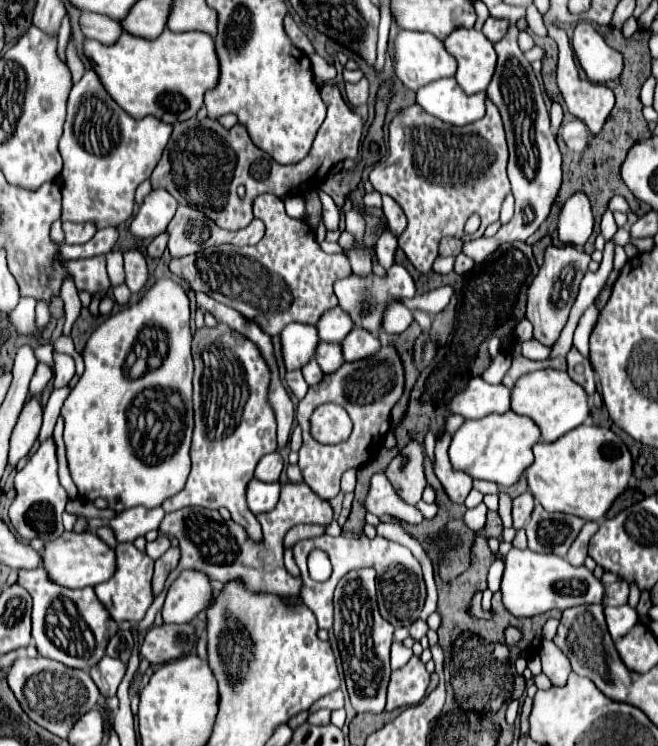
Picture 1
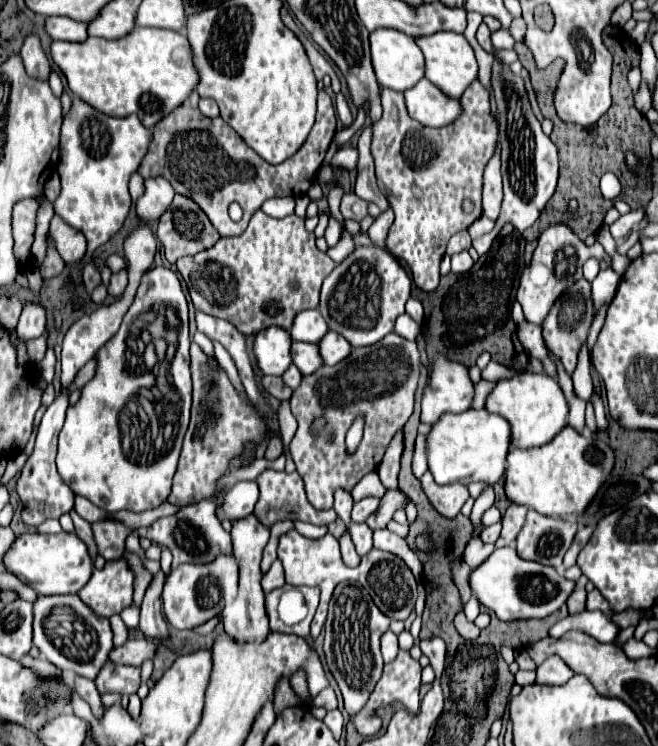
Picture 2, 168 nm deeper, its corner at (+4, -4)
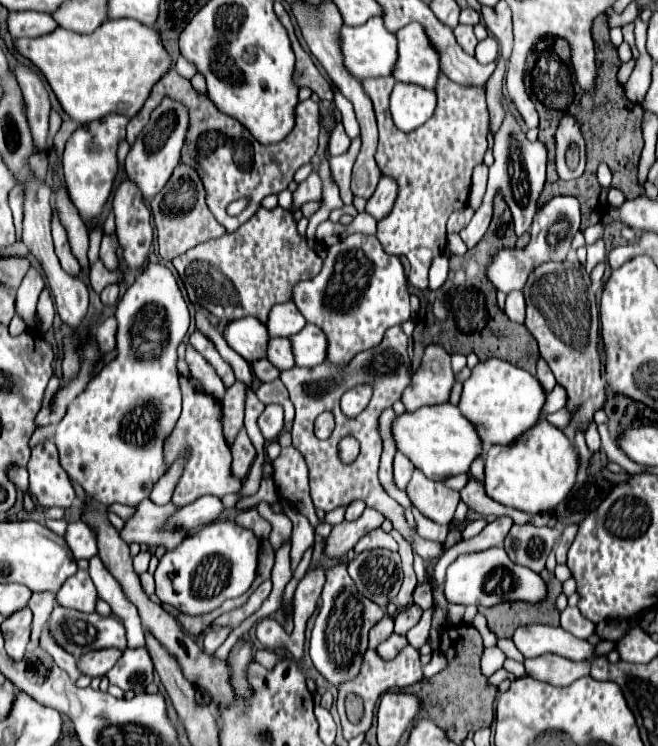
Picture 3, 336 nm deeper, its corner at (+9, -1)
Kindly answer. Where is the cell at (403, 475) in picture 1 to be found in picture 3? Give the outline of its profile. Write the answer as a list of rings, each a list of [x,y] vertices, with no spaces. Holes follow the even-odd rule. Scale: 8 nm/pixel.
[[[365,509],[361,513],[359,519],[355,521],[343,521],[339,525],[333,527],[333,531],[329,533],[329,537],[325,539],[325,555],[331,559],[341,559],[347,555],[349,549],[355,547],[355,543],[369,533],[371,529],[381,527],[381,523],[385,521],[385,517],[381,513],[377,513],[375,509]]]

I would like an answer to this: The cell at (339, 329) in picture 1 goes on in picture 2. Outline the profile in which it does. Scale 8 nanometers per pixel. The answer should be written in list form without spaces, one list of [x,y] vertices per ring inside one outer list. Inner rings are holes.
[[[304,310],[294,318],[294,324],[290,328],[292,340],[302,342],[318,342],[322,336],[326,336],[328,324],[322,320],[322,314],[318,310]]]

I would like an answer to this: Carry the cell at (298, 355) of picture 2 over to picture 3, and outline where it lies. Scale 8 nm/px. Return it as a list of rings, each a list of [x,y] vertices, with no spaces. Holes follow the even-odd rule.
[[[285,337],[269,339],[269,345],[267,345],[267,361],[271,361],[271,365],[277,367],[279,371],[291,369],[293,367],[293,353],[291,353],[289,339],[285,339]]]

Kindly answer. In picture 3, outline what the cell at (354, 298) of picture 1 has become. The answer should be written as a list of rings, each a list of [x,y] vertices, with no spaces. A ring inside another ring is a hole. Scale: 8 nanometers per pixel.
[[[353,233],[347,239],[343,239],[341,243],[327,247],[327,257],[323,259],[323,269],[313,279],[299,281],[293,287],[291,301],[297,305],[297,309],[301,311],[301,315],[305,317],[307,323],[317,325],[325,333],[327,361],[337,367],[349,365],[349,361],[357,353],[379,345],[385,329],[389,329],[393,325],[401,325],[403,321],[409,319],[409,313],[411,313],[407,277],[405,277],[399,257],[387,255],[377,237],[369,237],[369,235],[361,235],[361,233]]]

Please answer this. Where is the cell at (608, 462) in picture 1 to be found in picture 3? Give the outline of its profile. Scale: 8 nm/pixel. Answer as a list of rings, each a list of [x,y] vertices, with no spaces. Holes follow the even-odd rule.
[[[543,419],[533,425],[529,433],[523,433],[513,441],[513,445],[493,445],[487,451],[483,487],[485,493],[501,505],[515,507],[525,513],[551,511],[573,489],[577,467],[579,457],[573,443],[561,433],[561,429]]]

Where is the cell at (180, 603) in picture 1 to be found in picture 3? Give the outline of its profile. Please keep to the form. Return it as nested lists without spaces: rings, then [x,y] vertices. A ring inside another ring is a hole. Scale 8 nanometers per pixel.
[[[217,519],[205,527],[189,533],[189,537],[185,537],[185,541],[181,541],[181,545],[167,551],[159,559],[159,565],[155,571],[157,597],[161,599],[161,603],[169,603],[187,615],[209,613],[209,611],[217,609],[223,601],[241,597],[243,593],[249,591],[249,587],[253,585],[255,575],[257,575],[257,557],[259,557],[259,539],[255,537],[255,533],[251,529],[237,525],[233,519],[231,521]]]

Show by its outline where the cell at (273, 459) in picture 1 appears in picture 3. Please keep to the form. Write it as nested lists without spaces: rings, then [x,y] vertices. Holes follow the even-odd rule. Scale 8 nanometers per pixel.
[[[277,403],[267,405],[259,417],[259,427],[265,441],[273,441],[283,431],[283,407]]]

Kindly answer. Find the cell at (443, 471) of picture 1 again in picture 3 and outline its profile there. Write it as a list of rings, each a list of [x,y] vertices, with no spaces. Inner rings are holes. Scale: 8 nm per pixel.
[[[415,469],[413,479],[405,487],[407,497],[411,499],[413,507],[427,519],[449,525],[459,503],[459,491],[445,487],[443,483],[429,481],[419,469]]]

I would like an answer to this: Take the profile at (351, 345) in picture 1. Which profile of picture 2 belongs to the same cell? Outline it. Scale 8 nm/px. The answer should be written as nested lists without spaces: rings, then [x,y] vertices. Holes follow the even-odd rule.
[[[328,332],[318,342],[318,346],[320,346],[320,354],[324,358],[324,364],[328,364],[328,366],[334,366],[334,364],[342,362],[352,352],[350,342],[344,336],[340,336],[338,332]]]

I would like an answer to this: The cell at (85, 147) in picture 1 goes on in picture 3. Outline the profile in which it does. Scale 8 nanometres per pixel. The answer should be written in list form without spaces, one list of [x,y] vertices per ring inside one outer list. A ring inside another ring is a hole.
[[[107,115],[99,121],[81,125],[67,141],[63,153],[63,177],[69,189],[69,197],[73,205],[79,209],[83,221],[95,223],[101,215],[101,209],[111,195],[113,179],[117,175],[117,143],[125,137],[127,117],[123,115]]]

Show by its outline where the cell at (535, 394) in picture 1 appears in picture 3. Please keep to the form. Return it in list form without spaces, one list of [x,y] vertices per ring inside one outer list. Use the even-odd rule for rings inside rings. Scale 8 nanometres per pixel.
[[[487,359],[479,361],[471,369],[471,377],[463,381],[463,391],[457,407],[467,421],[473,421],[473,425],[477,425],[477,431],[481,433],[481,441],[485,445],[509,445],[539,421],[543,403],[545,391],[531,373],[503,359]]]

